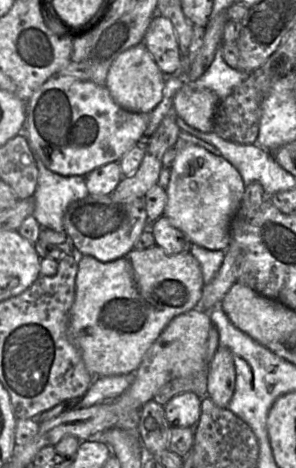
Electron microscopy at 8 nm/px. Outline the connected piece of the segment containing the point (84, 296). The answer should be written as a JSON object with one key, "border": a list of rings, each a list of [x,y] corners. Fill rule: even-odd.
{"border":[[[157,245],[143,250],[133,248],[124,256],[110,262],[101,262],[90,255],[78,255],[69,333],[88,372],[94,378],[134,373],[147,350],[168,323],[174,317],[196,308],[203,286],[199,262],[190,251],[168,254]]]}

